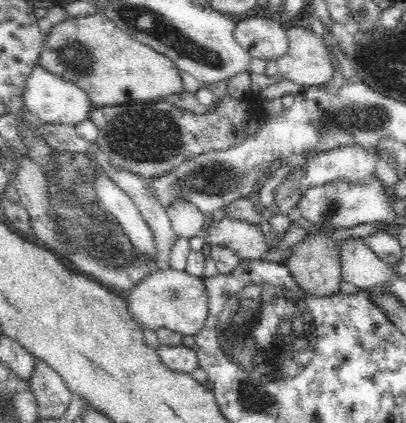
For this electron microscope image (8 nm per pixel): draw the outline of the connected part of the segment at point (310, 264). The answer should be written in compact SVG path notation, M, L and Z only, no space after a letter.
M321 232L313 233L307 240L298 243L285 264L294 282L312 298L331 298L340 291L341 264L334 253L334 242Z

